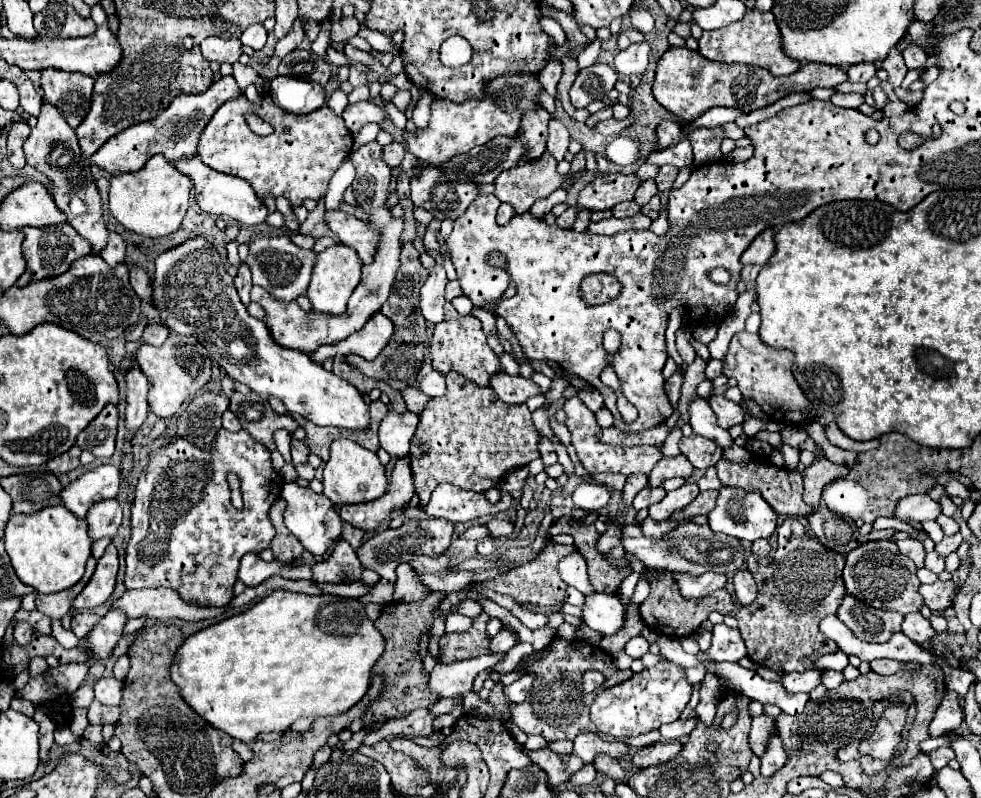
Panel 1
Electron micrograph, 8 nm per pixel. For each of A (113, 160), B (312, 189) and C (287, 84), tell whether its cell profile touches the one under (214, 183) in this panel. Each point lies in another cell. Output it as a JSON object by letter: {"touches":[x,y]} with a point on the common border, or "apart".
{"A":{"touches":[185,156]},"B":{"touches":[230,174]},"C":"apart"}

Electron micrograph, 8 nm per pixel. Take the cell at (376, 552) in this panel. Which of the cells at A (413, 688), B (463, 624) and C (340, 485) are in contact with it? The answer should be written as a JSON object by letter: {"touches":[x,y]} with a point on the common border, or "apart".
{"A":"apart","B":"apart","C":"apart"}

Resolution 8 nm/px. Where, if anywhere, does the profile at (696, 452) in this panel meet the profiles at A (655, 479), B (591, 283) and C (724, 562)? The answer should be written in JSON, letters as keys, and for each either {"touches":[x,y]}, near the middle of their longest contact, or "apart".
{"A":{"touches":[688,460]},"B":"apart","C":"apart"}

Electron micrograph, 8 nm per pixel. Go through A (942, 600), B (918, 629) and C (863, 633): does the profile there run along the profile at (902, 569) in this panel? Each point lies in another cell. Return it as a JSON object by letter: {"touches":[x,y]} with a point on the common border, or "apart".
{"A":{"touches":[920,594]},"B":{"touches":[911,613]},"C":{"touches":[872,606]}}

